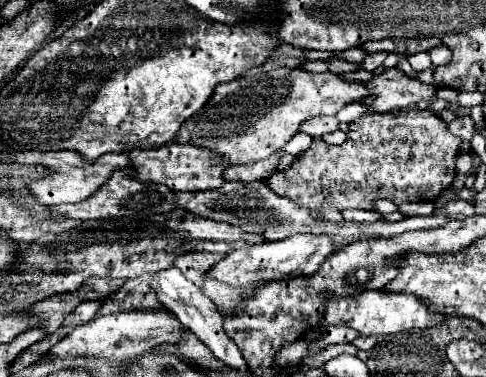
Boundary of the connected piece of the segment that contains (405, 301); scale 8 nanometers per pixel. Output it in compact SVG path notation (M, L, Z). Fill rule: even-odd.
M363 291L361 295L353 297L339 297L331 299L325 305L325 321L335 323L349 323L353 329L357 329L361 335L389 335L399 333L407 329L429 329L443 321L441 313L431 313L431 309L425 309L417 297L409 297L409 293L381 293L381 291Z

